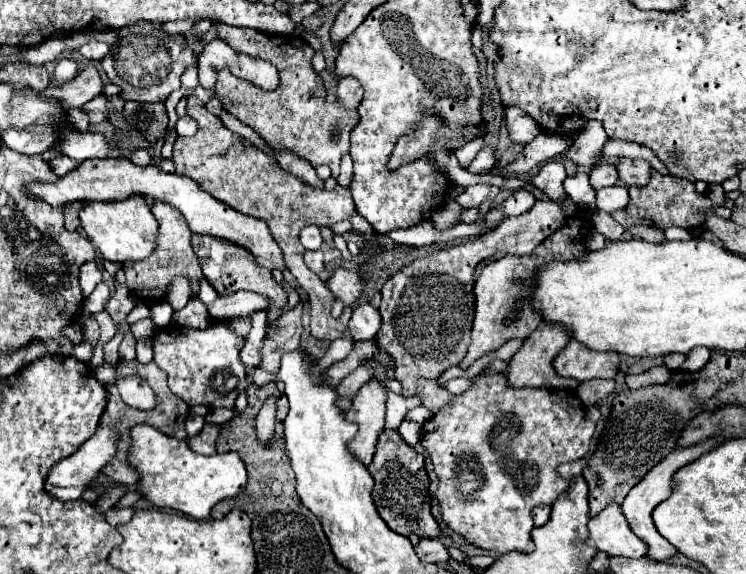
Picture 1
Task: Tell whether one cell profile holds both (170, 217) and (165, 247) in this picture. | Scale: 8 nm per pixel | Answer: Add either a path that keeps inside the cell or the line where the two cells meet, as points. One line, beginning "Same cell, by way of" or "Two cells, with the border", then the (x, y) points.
Same cell, by way of (169, 231)

